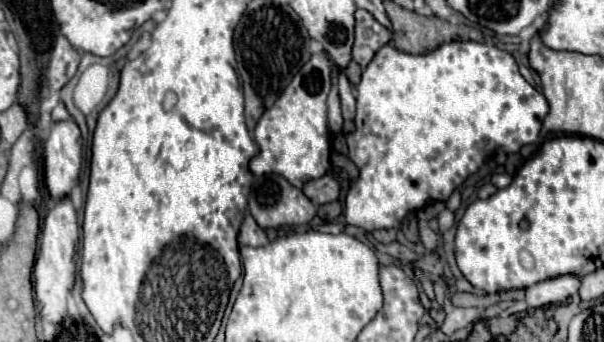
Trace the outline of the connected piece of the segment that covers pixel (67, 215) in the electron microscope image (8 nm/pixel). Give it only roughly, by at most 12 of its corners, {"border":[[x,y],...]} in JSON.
{"border":[[58,200],[42,228],[36,300],[52,322],[66,318],[78,252],[76,208]]}

